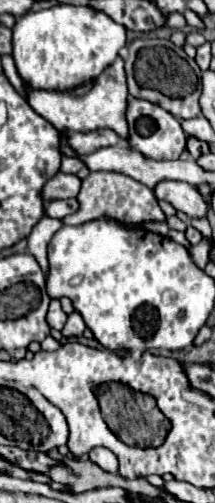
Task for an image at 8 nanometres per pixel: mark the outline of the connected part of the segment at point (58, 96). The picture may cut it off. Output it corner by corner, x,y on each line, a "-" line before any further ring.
118,57
98,79
82,83
66,91
46,91
32,89
26,85
26,97
30,107
50,121
58,131
96,131
96,129
114,129
120,137
126,137
126,73
124,61

